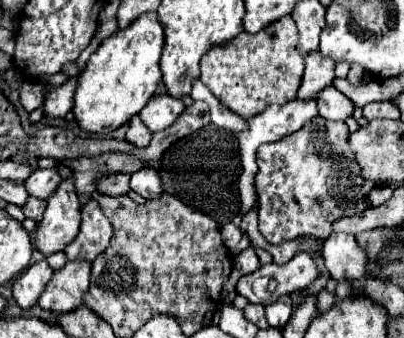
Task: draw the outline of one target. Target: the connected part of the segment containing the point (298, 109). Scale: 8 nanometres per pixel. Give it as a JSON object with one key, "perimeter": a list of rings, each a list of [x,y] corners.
{"perimeter":[[[315,97],[309,101],[289,101],[285,105],[271,105],[267,109],[263,109],[263,113],[247,119],[247,127],[239,133],[235,133],[237,145],[239,145],[239,157],[241,157],[241,165],[243,165],[243,173],[241,173],[241,181],[239,181],[239,193],[241,193],[241,215],[245,211],[249,211],[255,201],[255,187],[253,187],[253,179],[257,173],[257,149],[263,143],[271,143],[271,141],[279,141],[283,137],[289,137],[291,133],[299,131],[309,119],[313,119],[317,115],[317,105],[315,105]]]}

